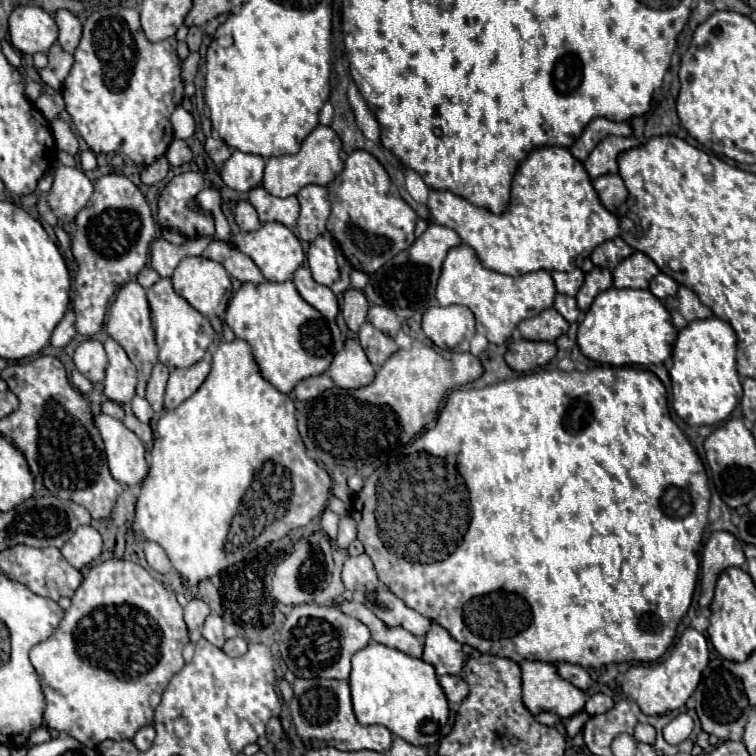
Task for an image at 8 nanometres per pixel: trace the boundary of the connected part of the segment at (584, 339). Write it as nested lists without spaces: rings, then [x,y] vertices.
[[[609,288],[599,292],[577,330],[581,352],[591,360],[609,366],[661,364],[671,356],[675,338],[677,330],[661,300],[657,300],[649,290],[633,288]]]

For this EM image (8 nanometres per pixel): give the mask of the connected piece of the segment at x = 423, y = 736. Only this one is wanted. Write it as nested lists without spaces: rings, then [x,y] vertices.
[[[369,642],[359,650],[351,664],[349,684],[353,712],[363,726],[381,724],[415,746],[427,746],[441,740],[441,728],[449,718],[449,704],[431,664],[377,642]]]

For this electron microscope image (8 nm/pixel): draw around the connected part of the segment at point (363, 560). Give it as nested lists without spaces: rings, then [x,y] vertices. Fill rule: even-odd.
[[[367,554],[361,556],[349,556],[343,564],[343,584],[347,590],[351,592],[367,592],[367,590],[375,590],[379,584],[377,572],[373,568],[373,562]]]

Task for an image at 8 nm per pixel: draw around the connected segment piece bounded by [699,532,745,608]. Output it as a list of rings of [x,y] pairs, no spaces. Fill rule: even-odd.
[[[713,532],[705,542],[701,556],[701,598],[699,606],[705,608],[713,600],[719,574],[729,566],[743,566],[743,550],[735,548],[735,536],[731,532]]]

